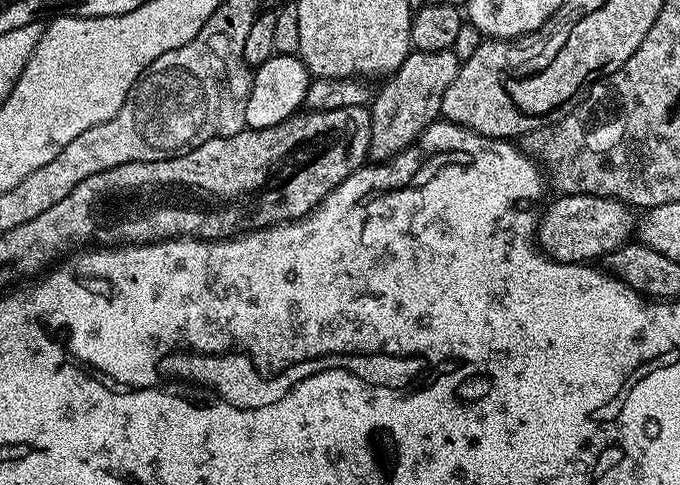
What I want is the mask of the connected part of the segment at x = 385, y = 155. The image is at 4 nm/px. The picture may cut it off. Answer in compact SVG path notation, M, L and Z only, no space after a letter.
M451 48L433 52L408 53L398 70L383 81L384 84L370 101L372 133L370 134L369 157L376 162L387 162L404 152L426 131L437 123L442 106L442 94L454 82L462 61L452 53Z

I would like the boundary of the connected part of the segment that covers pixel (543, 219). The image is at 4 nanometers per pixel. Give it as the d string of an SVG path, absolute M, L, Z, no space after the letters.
M560 194L555 197L557 200L540 213L540 222L536 225L536 242L540 249L552 260L563 264L582 264L585 262L596 262L599 258L606 258L614 250L618 250L623 244L633 239L638 228L638 220L633 209L624 204L621 200L611 200L605 196L591 196L590 194Z

